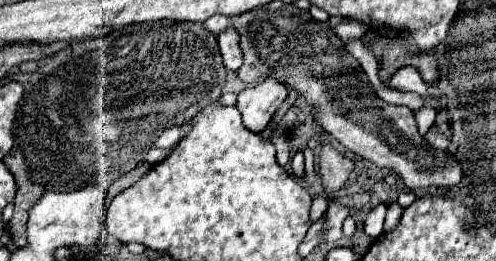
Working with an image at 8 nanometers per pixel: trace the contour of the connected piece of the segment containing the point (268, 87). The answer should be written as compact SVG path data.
M265 78L257 86L239 92L237 108L241 112L243 126L251 132L261 132L285 98L287 98L287 86L273 78Z

